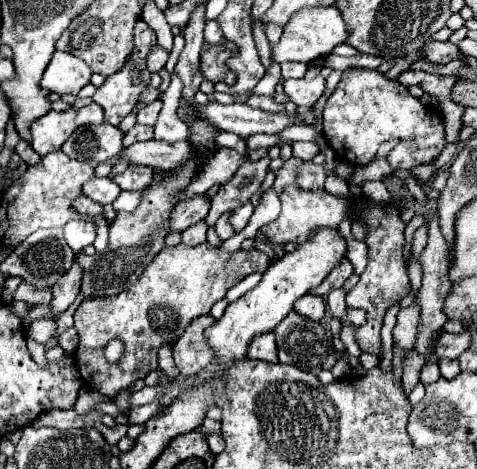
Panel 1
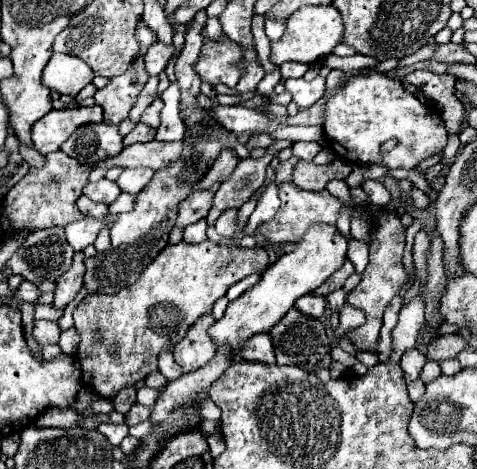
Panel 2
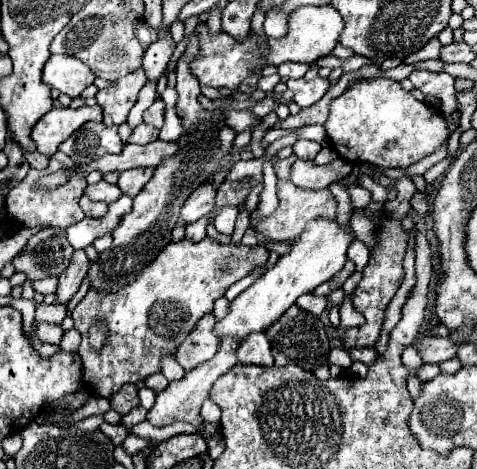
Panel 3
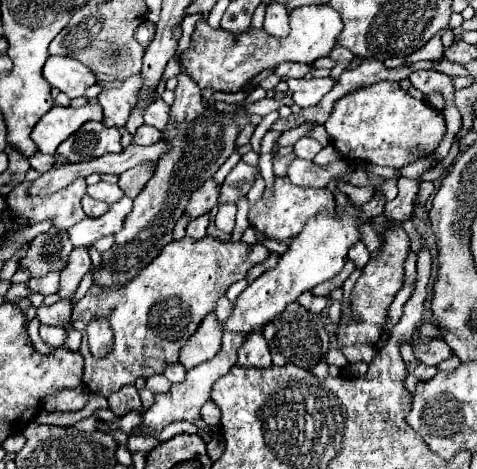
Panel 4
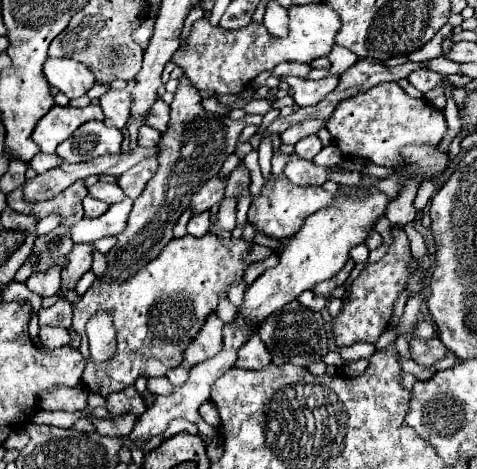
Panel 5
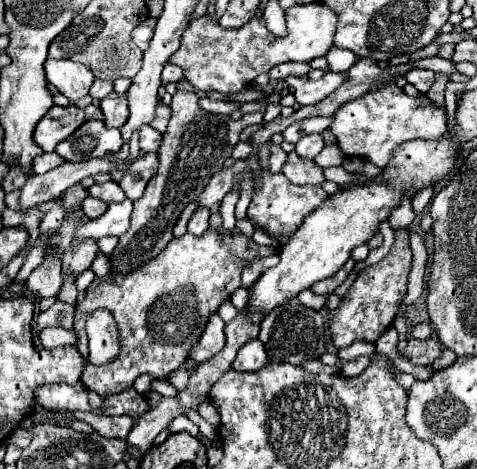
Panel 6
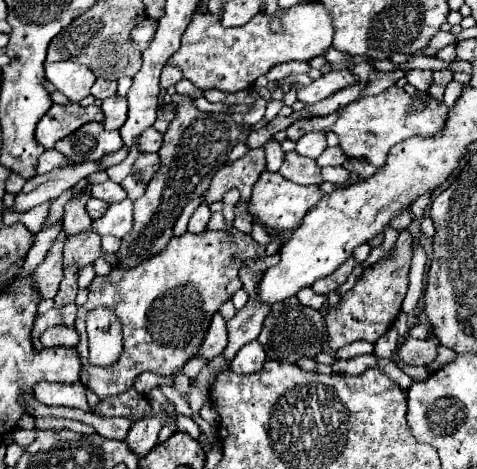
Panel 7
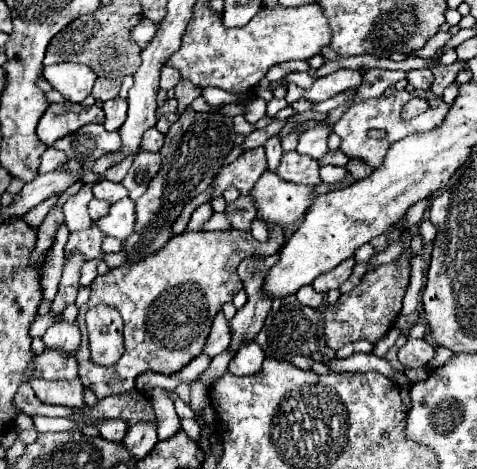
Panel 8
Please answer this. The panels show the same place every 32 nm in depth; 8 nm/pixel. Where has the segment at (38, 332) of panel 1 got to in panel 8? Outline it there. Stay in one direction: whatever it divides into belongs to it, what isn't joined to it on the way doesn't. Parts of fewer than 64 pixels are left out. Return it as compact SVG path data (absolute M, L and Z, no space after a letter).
M56 322L44 334L46 348L54 348L64 356L76 354L80 346L80 328L76 322Z

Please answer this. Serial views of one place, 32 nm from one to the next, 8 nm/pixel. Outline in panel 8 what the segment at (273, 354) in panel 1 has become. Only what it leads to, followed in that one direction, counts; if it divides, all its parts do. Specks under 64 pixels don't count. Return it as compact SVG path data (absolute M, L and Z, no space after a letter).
M250 342L250 344L242 346L236 352L236 356L230 360L228 372L234 376L250 376L250 374L260 370L264 358L266 358L264 350L256 342Z

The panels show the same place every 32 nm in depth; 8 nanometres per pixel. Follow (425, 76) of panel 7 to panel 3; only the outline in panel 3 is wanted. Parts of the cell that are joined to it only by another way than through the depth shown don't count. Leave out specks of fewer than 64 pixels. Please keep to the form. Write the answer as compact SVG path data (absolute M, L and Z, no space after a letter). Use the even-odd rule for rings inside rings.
M414 70L410 74L410 82L414 88L418 88L424 96L434 94L440 100L440 110L444 118L460 118L460 111L454 90L454 78L444 72L426 72L426 70ZM455 112L456 115L452 115Z

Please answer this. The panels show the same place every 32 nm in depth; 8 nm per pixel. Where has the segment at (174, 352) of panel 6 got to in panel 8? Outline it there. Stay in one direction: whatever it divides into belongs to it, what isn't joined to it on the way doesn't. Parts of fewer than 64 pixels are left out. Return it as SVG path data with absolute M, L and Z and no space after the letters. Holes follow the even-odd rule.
M272 226L272 234L268 236L266 242L258 242L252 238L250 232L244 230L220 230L220 232L184 232L168 240L164 248L154 252L152 256L146 256L138 262L126 262L124 266L118 266L114 270L108 270L104 276L96 276L96 280L90 284L92 294L90 300L80 306L78 312L78 324L82 330L82 346L76 352L78 360L78 378L86 388L90 388L96 398L106 398L112 394L122 394L130 392L134 388L136 378L142 372L158 372L158 374L174 374L182 370L190 360L202 354L202 348L206 344L206 338L210 334L210 326L214 316L222 310L226 302L234 298L242 290L242 280L236 274L238 264L246 256L266 256L266 254L276 254L284 246L284 228ZM96 304L108 304L114 306L124 322L126 322L126 354L110 368L102 368L90 360L90 348L88 348L88 334L86 334L86 324L84 324L84 314L88 308Z

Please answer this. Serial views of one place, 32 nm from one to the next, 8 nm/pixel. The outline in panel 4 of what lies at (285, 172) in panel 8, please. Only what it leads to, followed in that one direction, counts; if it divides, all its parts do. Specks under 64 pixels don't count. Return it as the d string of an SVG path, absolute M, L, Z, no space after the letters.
M294 158L288 166L288 178L296 186L312 186L312 188L324 188L330 180L336 176L344 176L348 172L348 164L344 160L338 160L334 164L318 166L312 160L302 160Z

